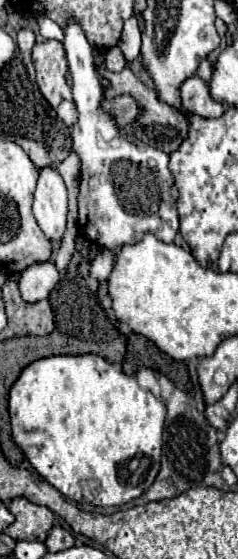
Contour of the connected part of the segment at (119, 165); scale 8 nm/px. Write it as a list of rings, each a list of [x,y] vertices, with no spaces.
[[[70,20],[64,28],[64,48],[72,70],[72,96],[78,108],[78,122],[72,128],[74,152],[82,158],[80,170],[80,234],[98,248],[118,252],[126,244],[136,244],[144,234],[152,232],[162,242],[174,242],[178,232],[176,198],[172,196],[172,174],[168,170],[168,154],[156,152],[142,142],[120,142],[120,132],[110,114],[100,110],[102,86],[94,68],[92,46],[88,44],[80,24]]]

